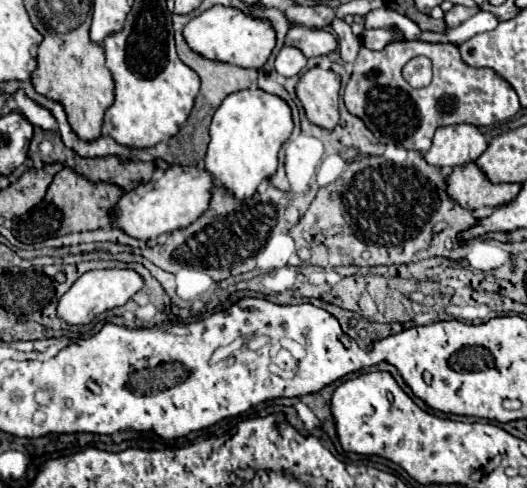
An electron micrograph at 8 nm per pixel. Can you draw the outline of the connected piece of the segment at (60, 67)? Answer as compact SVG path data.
M80 22L68 34L52 34L52 30L44 34L44 42L38 48L38 68L32 72L36 92L64 106L68 124L84 142L100 136L104 112L114 102L114 80L104 62L104 48L88 38L88 28L88 22Z

